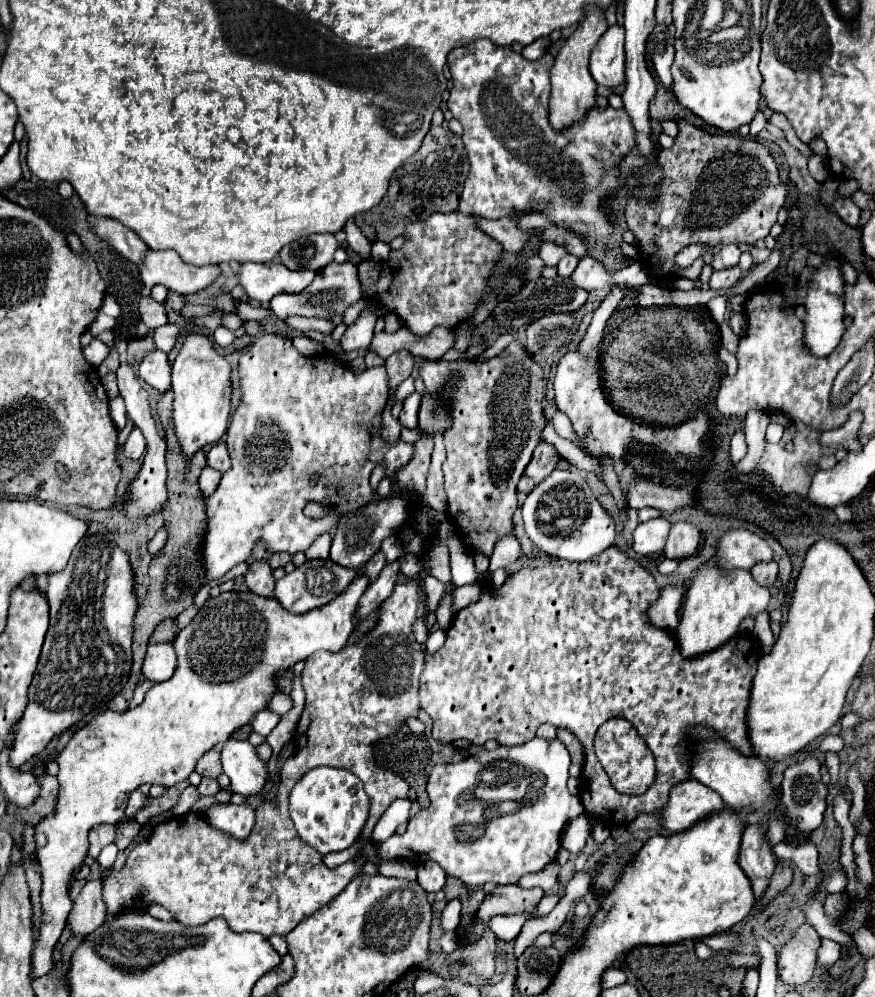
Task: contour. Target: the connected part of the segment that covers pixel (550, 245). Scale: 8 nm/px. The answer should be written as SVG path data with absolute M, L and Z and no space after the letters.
M545 242L545 244L541 244L541 248L539 248L537 254L545 262L545 266L557 266L557 260L561 256L565 256L565 248L559 246L559 244L555 244L555 242Z

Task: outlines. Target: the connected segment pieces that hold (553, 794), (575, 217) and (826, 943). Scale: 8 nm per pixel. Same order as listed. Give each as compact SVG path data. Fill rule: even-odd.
M533 738L527 744L521 746L499 746L497 750L479 750L477 754L453 762L453 764L437 764L433 766L429 780L427 780L427 794L431 798L429 808L419 810L417 816L409 820L407 832L405 834L393 834L389 840L381 844L381 856L387 860L409 860L409 862L425 862L433 860L437 862L447 876L455 876L463 880L469 886L483 886L487 882L491 884L515 884L523 874L527 872L541 872L547 864L551 864L557 856L557 850L561 848L561 832L565 824L583 814L585 808L579 798L573 798L567 790L567 778L569 778L569 752L561 740L543 740L543 738ZM493 764L503 764L507 766L507 774L499 774L497 778L491 776L493 786L493 796L487 796L481 792L479 800L473 800L473 788L477 788L477 772L489 772L489 766ZM497 796L501 796L501 802L513 800L521 808L515 810L513 814L501 814Z
M475 40L473 44L455 48L449 54L447 64L453 80L447 106L463 124L463 142L471 162L459 210L487 220L509 216L509 212L539 212L555 226L589 234L591 238L609 238L615 232L617 216L603 208L603 202L613 198L623 186L619 166L627 152L635 146L635 132L629 116L611 106L601 110L595 104L581 124L573 124L573 128L567 128L565 132L553 132L547 102L551 88L549 70L554 64L554 57L548 52L539 60L529 62L521 54L515 54L511 46L497 46L491 40Z
M821 939L821 948L817 952L817 970L821 972L821 978L827 976L829 968L841 958L841 946L829 939Z

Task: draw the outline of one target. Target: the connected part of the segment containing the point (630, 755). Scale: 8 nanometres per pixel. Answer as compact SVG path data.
M611 718L597 730L595 754L613 786L623 794L643 794L655 780L655 756L649 752L645 740L637 734L633 724L625 722L625 718Z

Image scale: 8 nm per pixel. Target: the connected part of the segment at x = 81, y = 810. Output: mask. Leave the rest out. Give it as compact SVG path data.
M359 574L357 580L349 584L349 592L341 592L341 596L333 600L333 604L325 608L315 608L313 612L305 612L301 616L293 616L291 612L285 612L285 608L281 608L281 604L275 598L257 596L253 592L233 590L233 592L223 592L219 598L211 598L193 618L193 622L187 624L177 634L173 646L179 662L175 674L167 682L153 684L153 688L145 694L141 706L129 708L123 714L107 710L95 716L87 726L83 726L73 734L73 738L67 742L67 746L61 750L61 756L57 758L59 764L57 806L49 816L45 816L45 820L41 820L35 826L37 862L43 880L43 890L41 890L43 914L41 914L39 938L35 940L33 956L31 956L31 978L45 976L53 966L51 952L53 946L59 942L59 936L65 928L67 914L73 904L69 898L69 884L77 868L87 858L87 850L89 850L87 832L97 824L119 824L125 816L123 812L129 794L137 790L141 784L161 784L169 788L189 778L189 774L195 770L197 760L207 750L211 750L215 744L225 742L229 736L233 736L235 730L253 722L253 716L257 712L267 708L271 696L277 692L277 678L281 672L291 670L299 660L305 660L317 650L339 652L347 644L347 638L355 628L355 612L367 586L369 586L369 578L365 574Z

